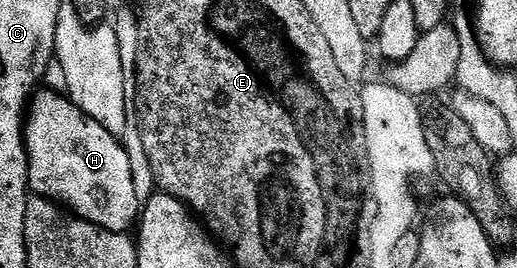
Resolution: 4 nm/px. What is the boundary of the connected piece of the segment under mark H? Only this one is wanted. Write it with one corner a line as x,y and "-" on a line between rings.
38,89
28,107
24,124
25,151
29,157
29,188
36,197
48,198
60,204
66,211
120,234
132,231
139,218
139,203
135,196
135,184
131,180
134,159
129,159
127,151
114,134
107,132
91,116
87,116
64,93

